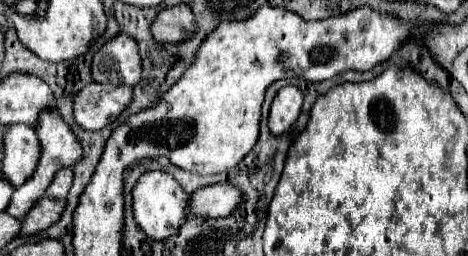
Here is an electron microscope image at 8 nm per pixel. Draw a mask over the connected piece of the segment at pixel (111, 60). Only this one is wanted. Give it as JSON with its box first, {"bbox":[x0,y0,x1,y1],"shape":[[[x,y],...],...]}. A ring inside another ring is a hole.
{"bbox":[92,35,142,85],"shape":[[[116,35],[94,55],[92,77],[96,83],[138,85],[142,79],[142,57],[138,45],[128,35]]]}

